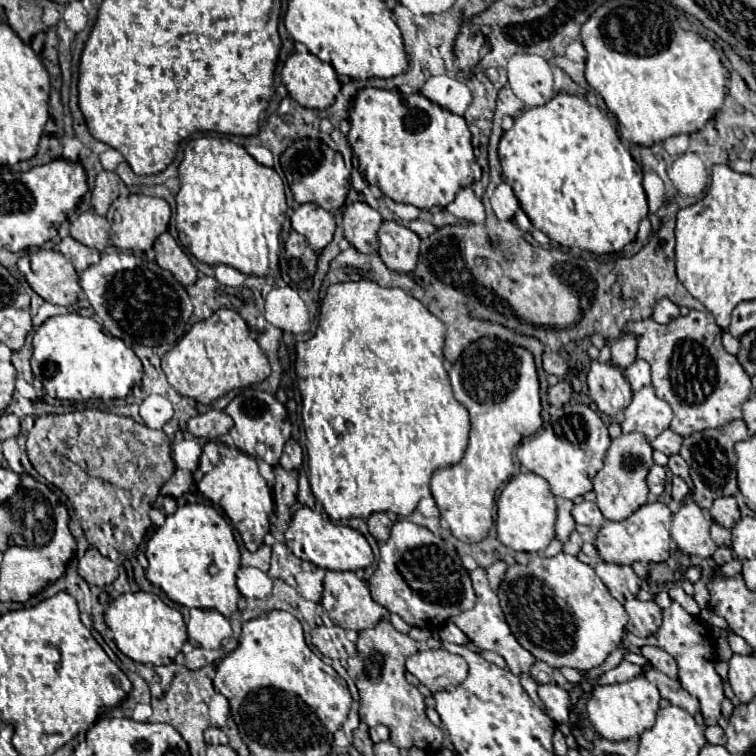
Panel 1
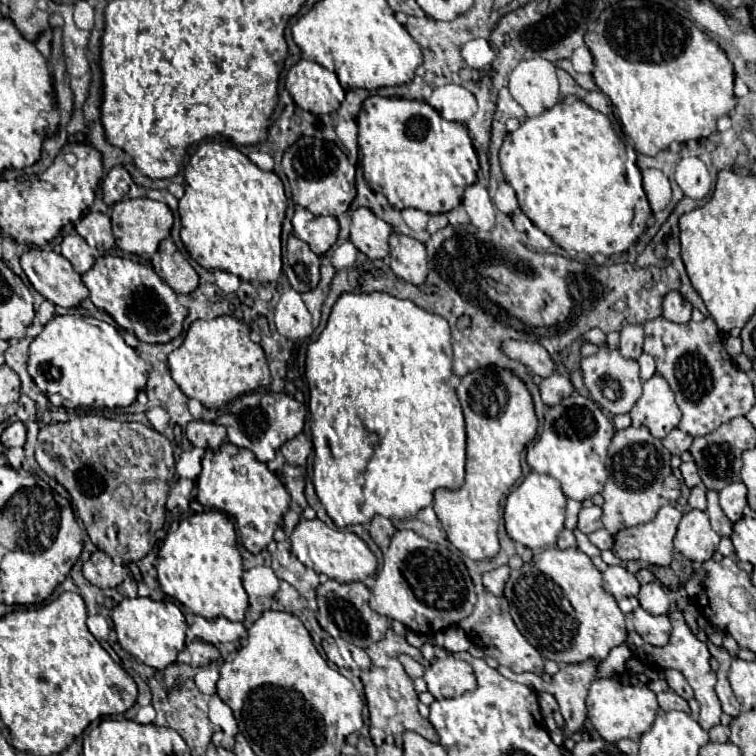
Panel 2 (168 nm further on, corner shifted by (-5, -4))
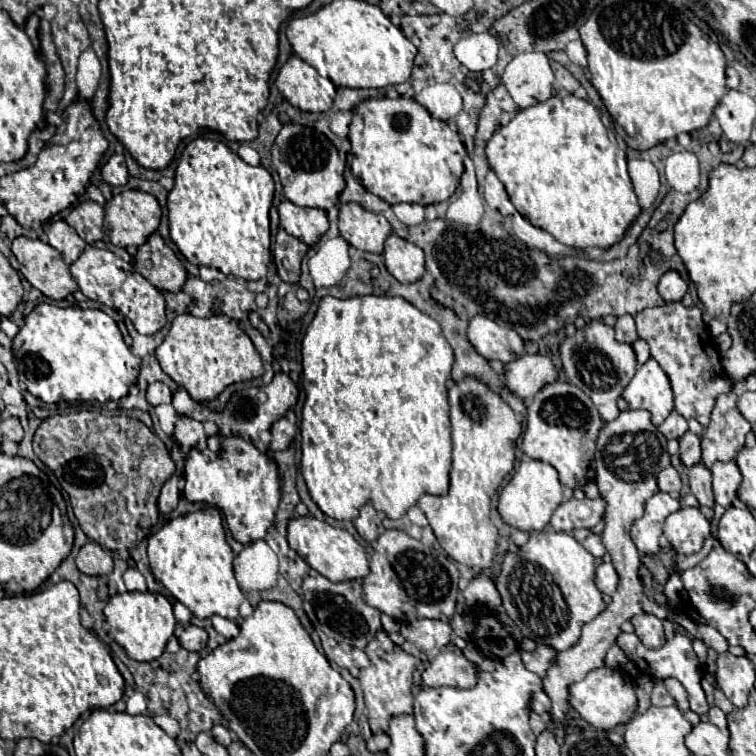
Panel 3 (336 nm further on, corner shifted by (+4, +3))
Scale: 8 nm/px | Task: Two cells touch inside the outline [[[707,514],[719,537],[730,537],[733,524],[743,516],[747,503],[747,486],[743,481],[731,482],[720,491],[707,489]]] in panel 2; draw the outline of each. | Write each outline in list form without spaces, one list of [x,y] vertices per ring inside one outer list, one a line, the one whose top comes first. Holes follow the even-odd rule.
[[[743,481],[731,482],[728,486],[724,486],[719,493],[721,508],[731,522],[738,522],[743,516],[743,510],[747,503],[747,486]]]
[[[707,489],[707,514],[709,515],[710,524],[713,530],[719,534],[719,537],[730,537],[733,532],[733,522],[727,518],[720,505],[718,491]]]

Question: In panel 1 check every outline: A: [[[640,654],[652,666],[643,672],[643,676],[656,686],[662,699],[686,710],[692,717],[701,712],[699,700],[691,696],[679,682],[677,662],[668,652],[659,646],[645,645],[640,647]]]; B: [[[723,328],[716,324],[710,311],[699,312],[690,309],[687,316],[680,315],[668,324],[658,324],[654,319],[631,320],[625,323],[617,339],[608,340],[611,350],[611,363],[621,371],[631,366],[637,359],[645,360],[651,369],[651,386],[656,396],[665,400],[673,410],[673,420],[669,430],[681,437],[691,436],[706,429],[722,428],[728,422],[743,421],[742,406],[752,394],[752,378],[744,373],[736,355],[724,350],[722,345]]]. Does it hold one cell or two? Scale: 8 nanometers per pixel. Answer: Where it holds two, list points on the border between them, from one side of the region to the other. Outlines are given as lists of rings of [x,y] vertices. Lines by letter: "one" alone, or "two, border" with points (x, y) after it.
A: two, border (651, 668), (655, 667), (670, 677), (677, 679)
B: two, border (621, 334), (631, 333), (635, 337), (637, 358)

